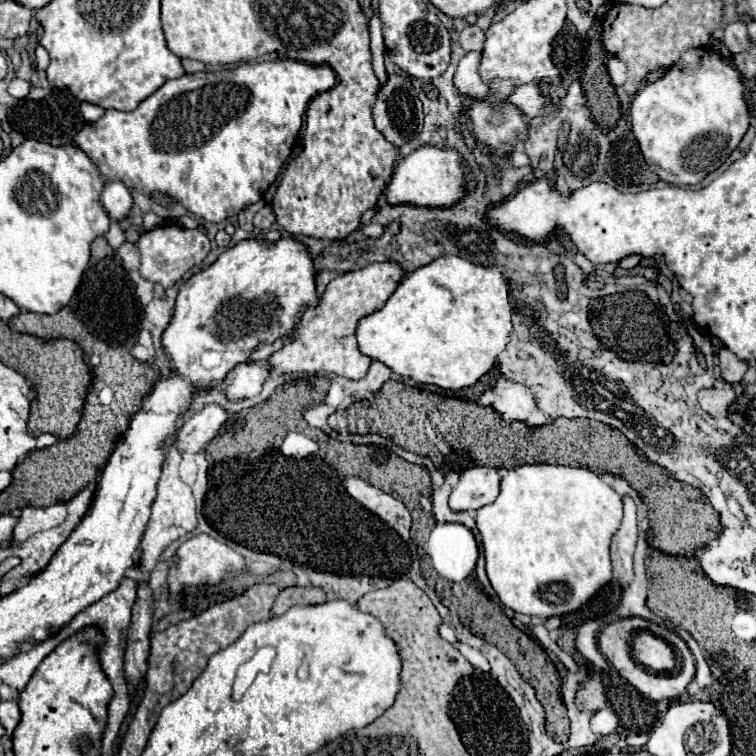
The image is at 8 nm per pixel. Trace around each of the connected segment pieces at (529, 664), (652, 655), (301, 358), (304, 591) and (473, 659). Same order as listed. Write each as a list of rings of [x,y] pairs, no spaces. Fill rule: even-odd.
[[[490,604],[488,608],[482,608],[482,610],[474,612],[472,632],[476,636],[482,636],[484,640],[492,642],[498,650],[502,650],[512,660],[512,664],[516,666],[516,670],[522,674],[524,680],[532,680],[532,678],[538,680],[538,682],[530,682],[530,686],[536,690],[536,698],[544,706],[544,712],[546,712],[546,732],[556,742],[566,742],[568,740],[568,730],[570,730],[570,720],[566,718],[566,708],[564,708],[564,702],[562,702],[560,690],[558,690],[560,678],[558,678],[556,668],[554,668],[552,660],[548,658],[548,654],[536,644],[536,640],[532,640],[530,636],[526,636],[522,630],[518,630],[510,622],[510,618],[504,616],[504,612],[500,610],[500,606],[494,606],[494,604]]]
[[[640,632],[632,638],[632,642],[644,644],[644,666],[662,672],[672,672],[676,668],[674,650],[664,638],[658,638],[650,632]]]
[[[370,264],[368,268],[362,268],[360,272],[348,272],[334,278],[324,294],[320,296],[320,302],[316,308],[310,308],[302,314],[294,330],[286,336],[288,340],[284,346],[270,354],[268,366],[272,374],[294,374],[299,376],[312,376],[321,372],[334,373],[350,380],[364,378],[368,366],[372,360],[368,356],[360,356],[360,350],[356,348],[356,324],[360,318],[368,316],[368,312],[374,312],[376,308],[382,308],[388,296],[396,290],[400,280],[404,278],[404,272],[398,264]]]
[[[300,586],[284,588],[276,596],[276,602],[272,606],[272,616],[282,616],[292,606],[308,606],[308,604],[324,604],[324,602],[326,596],[322,588],[300,588]]]
[[[456,640],[456,642],[454,642],[454,646],[464,654],[464,658],[466,658],[472,666],[476,666],[476,668],[480,668],[480,670],[488,672],[490,664],[486,662],[486,658],[482,656],[482,652],[480,652],[480,650],[476,650],[476,648],[472,648],[472,646],[468,646],[468,644],[464,644],[464,642],[460,642],[460,640]]]

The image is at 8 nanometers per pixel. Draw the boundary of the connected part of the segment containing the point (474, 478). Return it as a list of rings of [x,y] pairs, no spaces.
[[[470,468],[460,476],[458,486],[450,494],[450,508],[454,512],[478,510],[492,504],[500,492],[500,478],[494,468]]]

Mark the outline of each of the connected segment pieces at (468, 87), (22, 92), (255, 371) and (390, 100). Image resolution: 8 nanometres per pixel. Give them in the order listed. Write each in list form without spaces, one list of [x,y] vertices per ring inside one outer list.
[[[468,52],[454,74],[454,88],[468,98],[486,98],[488,96],[488,86],[480,80],[480,76],[476,74],[476,62],[480,60],[478,52]]]
[[[14,78],[12,82],[10,82],[10,86],[8,86],[8,90],[10,90],[10,94],[14,96],[14,98],[24,98],[24,96],[28,96],[28,82],[26,80],[22,80],[22,78]]]
[[[264,360],[254,362],[254,364],[244,362],[244,364],[238,364],[236,368],[232,368],[228,372],[228,376],[218,384],[220,392],[224,392],[224,396],[232,402],[258,396],[260,386],[268,378],[268,372],[264,372],[264,368],[260,368],[260,364],[264,364]]]
[[[390,74],[372,108],[372,118],[374,126],[396,148],[414,140],[416,130],[422,130],[424,114],[412,82],[398,74]]]

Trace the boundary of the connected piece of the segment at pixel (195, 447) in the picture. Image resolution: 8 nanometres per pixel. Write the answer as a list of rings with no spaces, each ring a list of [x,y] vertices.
[[[206,406],[202,412],[186,420],[184,426],[174,434],[174,448],[180,456],[200,452],[216,436],[218,428],[226,422],[226,418],[228,414],[220,406]]]

